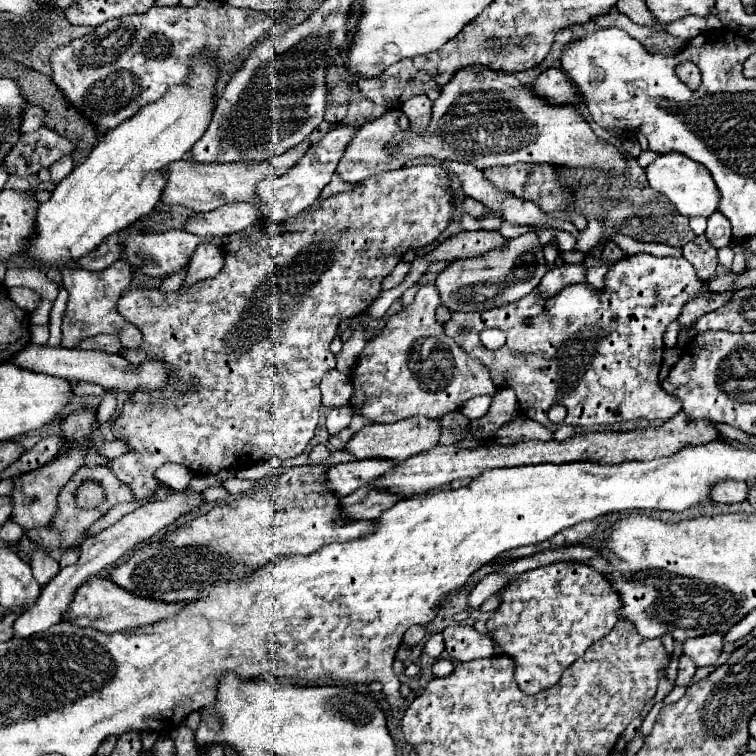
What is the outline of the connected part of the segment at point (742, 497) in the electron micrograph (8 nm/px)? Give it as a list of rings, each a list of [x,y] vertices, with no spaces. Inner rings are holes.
[[[730,482],[728,484],[716,484],[712,488],[712,500],[724,502],[724,504],[742,504],[748,500],[748,486],[744,482]]]

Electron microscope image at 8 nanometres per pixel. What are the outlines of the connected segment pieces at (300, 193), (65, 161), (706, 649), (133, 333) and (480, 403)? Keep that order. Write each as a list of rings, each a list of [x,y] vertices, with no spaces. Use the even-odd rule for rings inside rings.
[[[352,124],[334,128],[334,132],[328,132],[328,136],[324,136],[324,140],[320,140],[320,144],[310,146],[306,150],[306,154],[302,156],[302,160],[296,166],[292,166],[284,176],[266,178],[266,180],[258,182],[256,198],[266,202],[268,219],[271,222],[286,222],[288,218],[294,218],[304,208],[308,208],[308,206],[312,206],[316,202],[322,188],[330,182],[330,178],[332,178],[332,174],[336,170],[336,164],[338,164],[338,160],[340,160],[340,156],[344,152],[344,146],[352,138],[352,132],[354,132]]]
[[[62,156],[60,160],[56,160],[56,164],[50,166],[50,180],[54,184],[58,184],[62,178],[66,178],[74,168],[74,160],[72,156]]]
[[[708,634],[708,636],[698,636],[698,638],[690,638],[684,642],[684,654],[698,666],[712,666],[720,654],[722,654],[722,634]]]
[[[126,260],[114,262],[102,272],[88,272],[82,268],[63,268],[62,284],[68,290],[68,306],[62,318],[62,346],[74,348],[84,338],[98,334],[118,334],[125,348],[136,348],[142,342],[142,332],[118,314],[116,304],[132,282],[132,266]]]
[[[478,396],[478,398],[472,398],[470,402],[466,402],[460,412],[470,418],[470,420],[478,420],[480,416],[484,416],[484,412],[488,412],[488,404],[490,404],[490,398],[492,396]]]

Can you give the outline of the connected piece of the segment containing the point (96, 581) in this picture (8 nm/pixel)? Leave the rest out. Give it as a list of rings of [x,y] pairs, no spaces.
[[[92,576],[78,588],[72,606],[66,612],[66,620],[70,620],[76,626],[90,626],[106,634],[114,632],[126,632],[126,630],[136,630],[148,624],[156,624],[168,618],[178,616],[184,610],[184,602],[162,602],[162,600],[152,600],[152,598],[142,598],[136,596],[118,584],[114,584],[110,578],[102,576]]]

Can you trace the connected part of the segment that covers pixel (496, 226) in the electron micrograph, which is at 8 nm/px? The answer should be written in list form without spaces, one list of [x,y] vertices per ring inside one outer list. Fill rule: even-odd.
[[[488,210],[486,214],[478,216],[476,220],[480,222],[482,230],[500,230],[500,226],[504,222],[504,218],[502,218],[502,214],[498,210]]]

